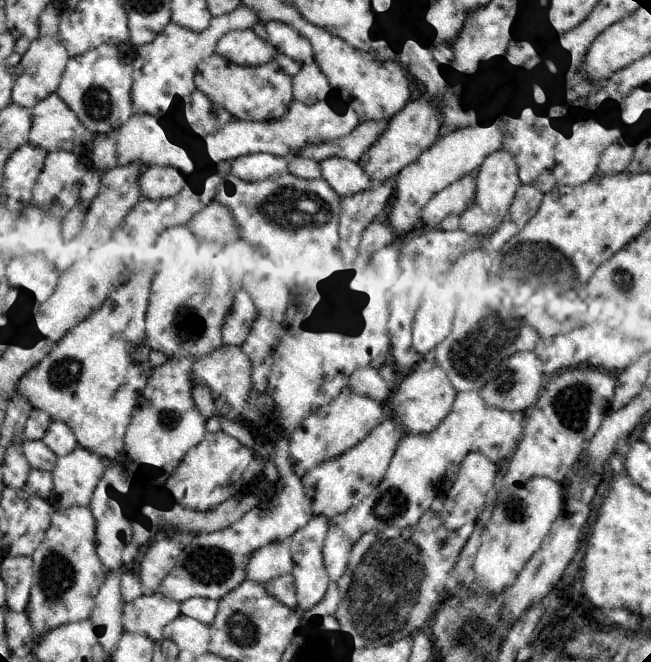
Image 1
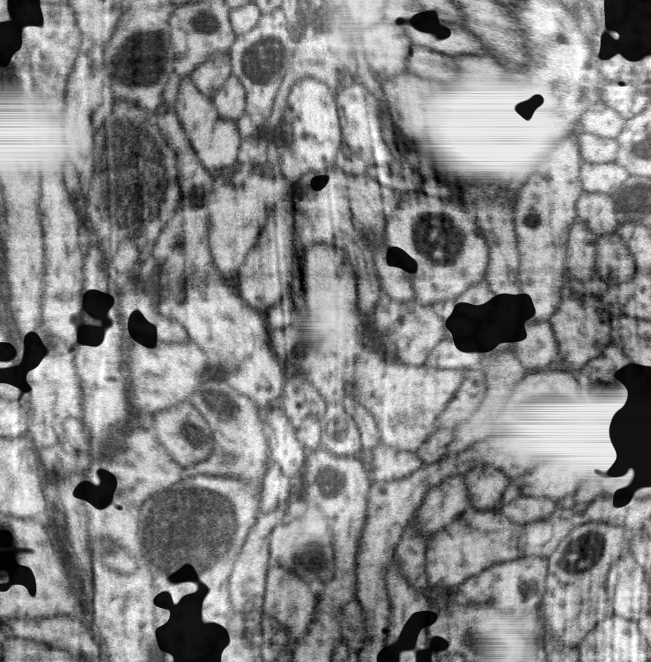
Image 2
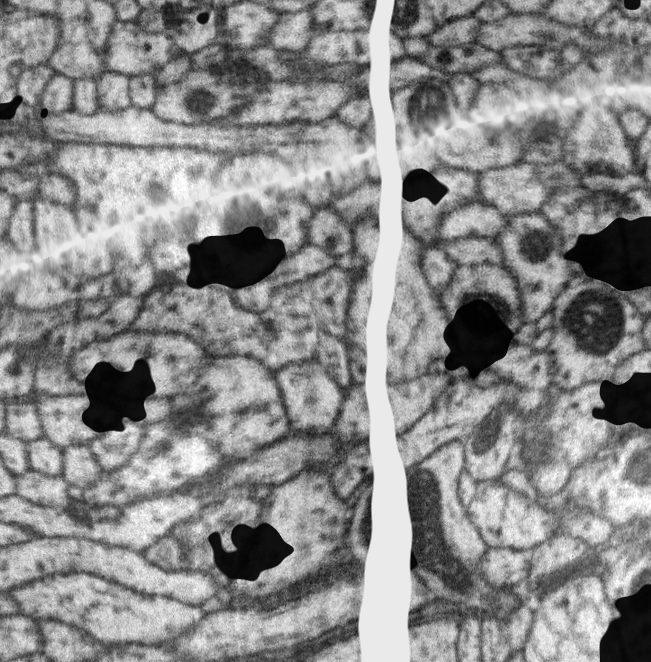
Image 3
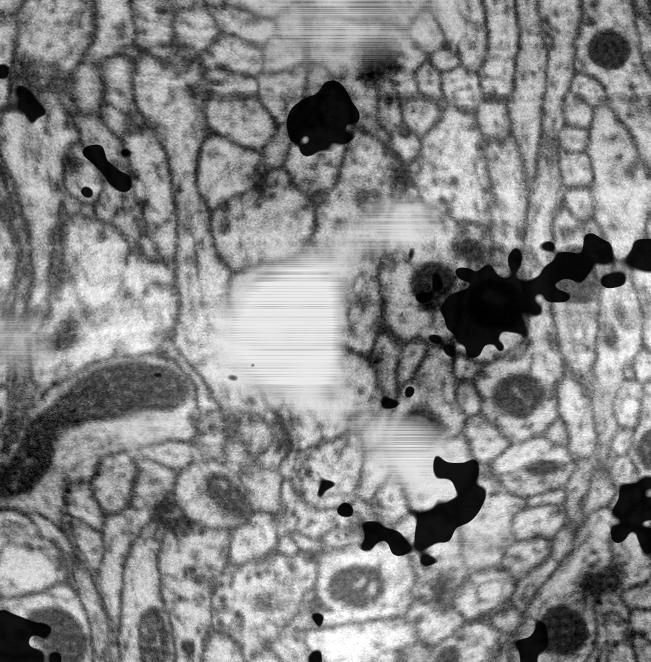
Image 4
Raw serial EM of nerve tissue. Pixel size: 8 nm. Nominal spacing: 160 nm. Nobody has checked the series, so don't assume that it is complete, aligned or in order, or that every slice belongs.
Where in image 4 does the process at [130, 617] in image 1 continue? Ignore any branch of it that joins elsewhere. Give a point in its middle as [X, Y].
[281, 55]

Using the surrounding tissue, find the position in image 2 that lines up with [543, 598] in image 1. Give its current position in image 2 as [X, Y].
[10, 280]

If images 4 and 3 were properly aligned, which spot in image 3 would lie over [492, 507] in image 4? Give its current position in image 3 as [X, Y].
[509, 139]

